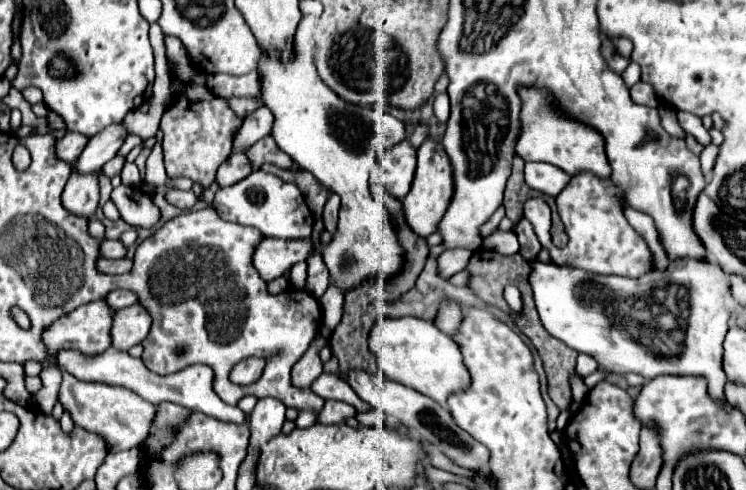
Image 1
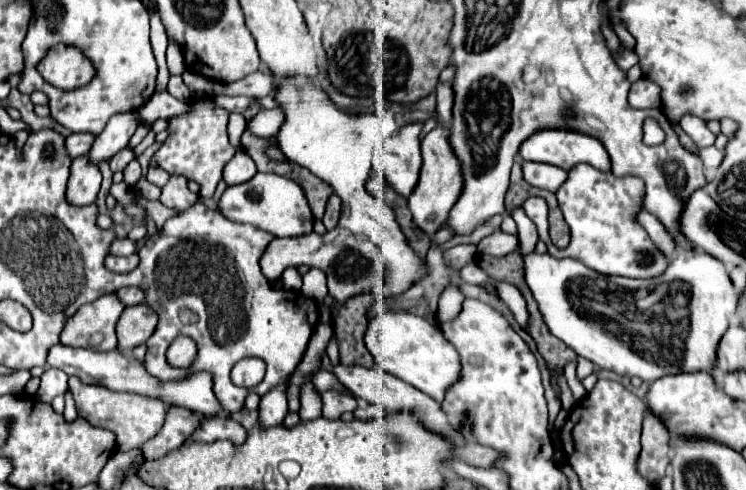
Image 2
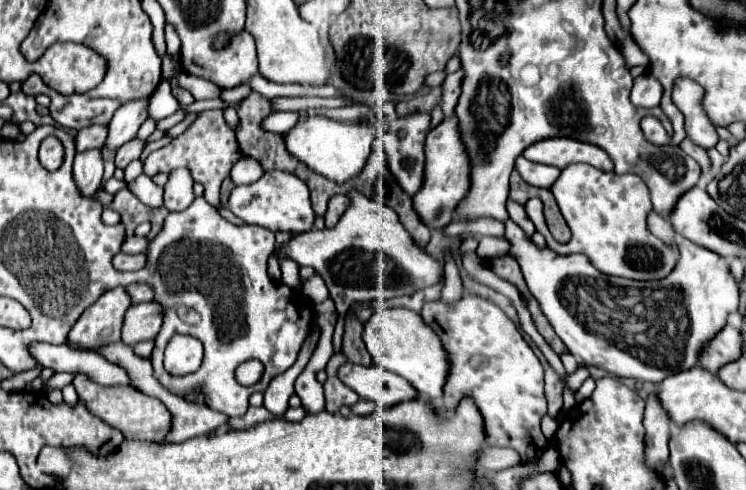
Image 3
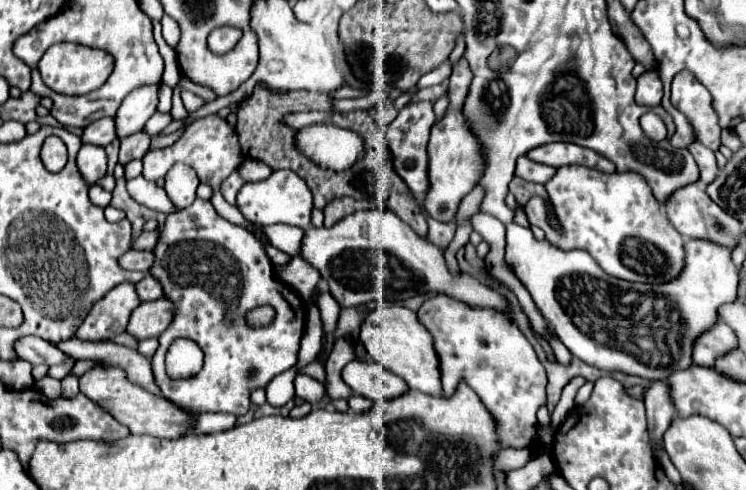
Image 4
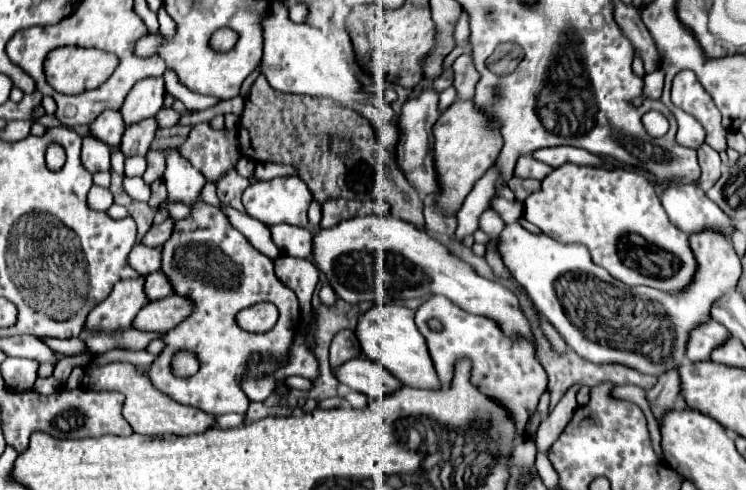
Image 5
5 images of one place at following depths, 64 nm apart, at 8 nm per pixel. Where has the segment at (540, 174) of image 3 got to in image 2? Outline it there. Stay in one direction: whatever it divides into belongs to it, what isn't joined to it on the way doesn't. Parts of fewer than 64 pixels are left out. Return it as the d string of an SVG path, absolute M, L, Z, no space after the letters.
M522 162L524 180L530 186L544 188L550 192L556 192L566 182L566 172L552 164L538 164L538 162Z

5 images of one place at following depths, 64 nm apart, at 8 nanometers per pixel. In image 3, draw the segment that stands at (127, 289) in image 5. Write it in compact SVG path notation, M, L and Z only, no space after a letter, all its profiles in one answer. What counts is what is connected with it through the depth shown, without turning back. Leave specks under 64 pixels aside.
M114 288L102 294L102 298L86 308L86 312L82 312L82 316L76 320L68 342L90 350L118 342L122 318L128 308L130 298L124 288Z

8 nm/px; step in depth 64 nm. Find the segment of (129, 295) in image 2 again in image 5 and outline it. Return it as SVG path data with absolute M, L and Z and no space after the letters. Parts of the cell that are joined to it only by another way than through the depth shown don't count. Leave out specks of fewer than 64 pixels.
M152 272L146 276L144 292L146 292L148 300L160 300L160 298L166 298L168 294L172 294L172 286L162 272Z

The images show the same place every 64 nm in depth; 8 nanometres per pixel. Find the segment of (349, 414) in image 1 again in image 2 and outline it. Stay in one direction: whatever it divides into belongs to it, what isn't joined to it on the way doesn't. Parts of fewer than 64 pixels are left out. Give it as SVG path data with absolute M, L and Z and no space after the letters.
M324 392L322 394L322 416L328 420L338 420L344 412L356 410L356 398L338 394L338 392Z

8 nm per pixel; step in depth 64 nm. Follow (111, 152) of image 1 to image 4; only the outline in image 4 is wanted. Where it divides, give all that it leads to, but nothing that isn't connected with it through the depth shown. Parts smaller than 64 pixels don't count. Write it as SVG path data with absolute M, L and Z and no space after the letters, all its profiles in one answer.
M158 84L156 86L142 86L130 92L126 100L120 104L114 120L116 120L116 136L122 140L126 136L132 136L134 132L140 132L146 120L156 112L158 104Z

